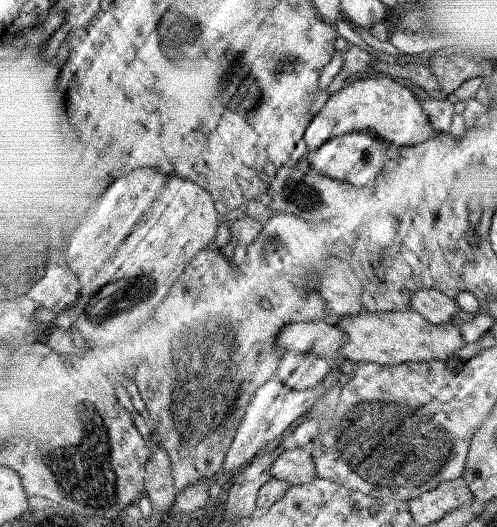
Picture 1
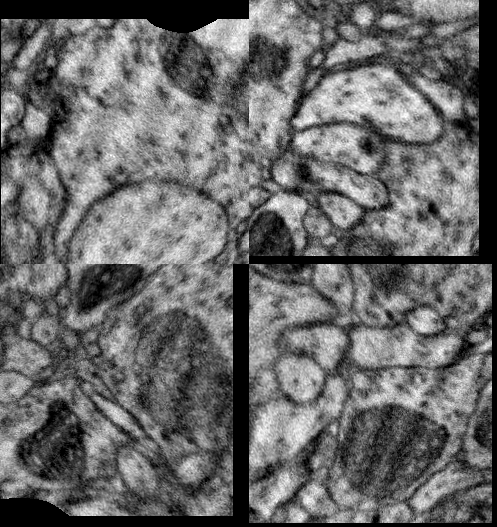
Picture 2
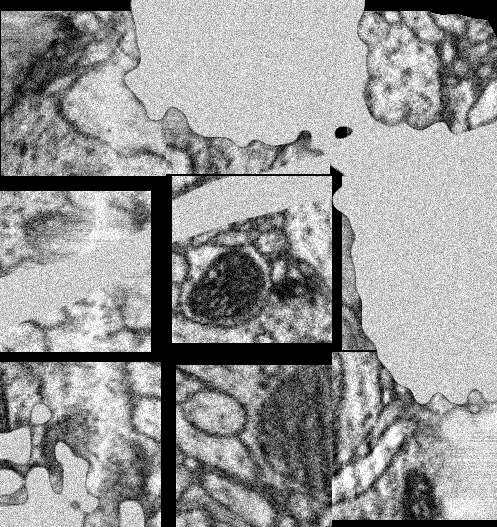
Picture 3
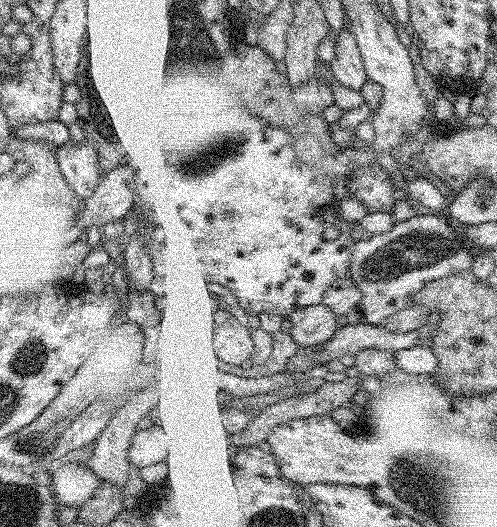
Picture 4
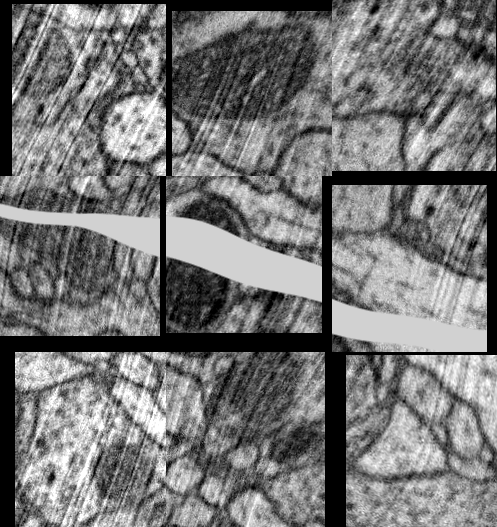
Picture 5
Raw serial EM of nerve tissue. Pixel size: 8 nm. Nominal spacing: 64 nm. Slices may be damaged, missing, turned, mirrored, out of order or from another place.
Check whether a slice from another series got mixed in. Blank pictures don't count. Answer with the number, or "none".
4

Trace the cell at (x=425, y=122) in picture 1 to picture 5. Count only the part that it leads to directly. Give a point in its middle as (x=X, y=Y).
(x=142, y=127)

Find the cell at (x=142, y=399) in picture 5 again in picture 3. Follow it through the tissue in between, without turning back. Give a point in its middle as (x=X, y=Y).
(x=225, y=454)

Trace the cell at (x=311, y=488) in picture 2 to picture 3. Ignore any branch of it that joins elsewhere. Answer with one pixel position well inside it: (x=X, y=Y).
(x=191, y=523)

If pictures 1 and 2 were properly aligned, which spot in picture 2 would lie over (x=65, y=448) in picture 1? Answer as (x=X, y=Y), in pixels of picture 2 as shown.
(x=29, y=435)

